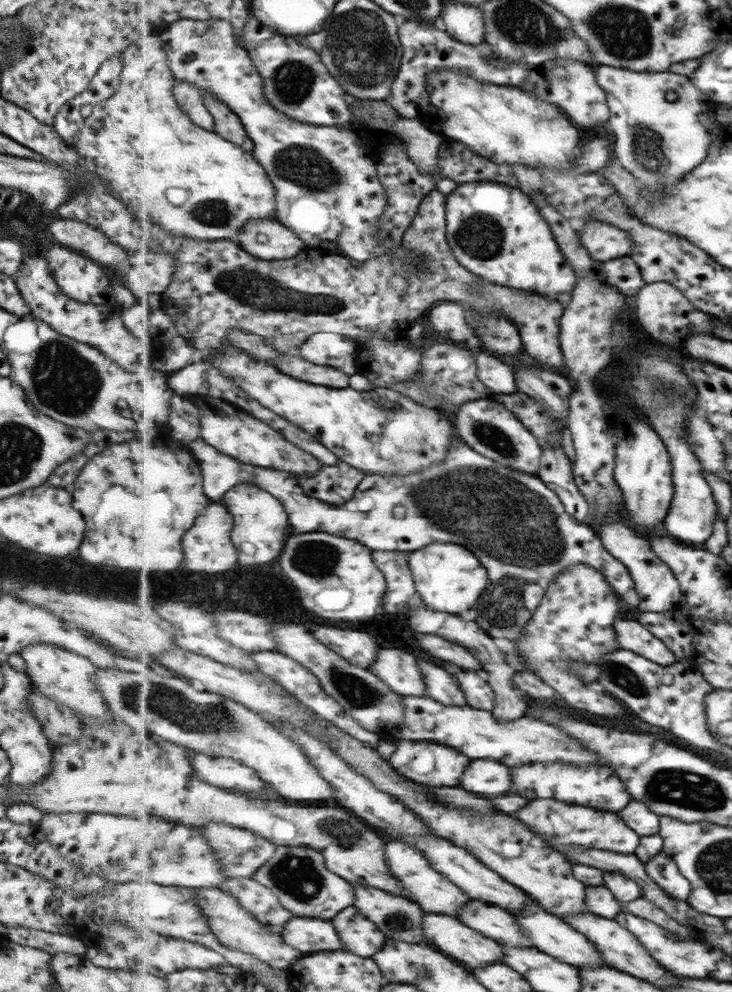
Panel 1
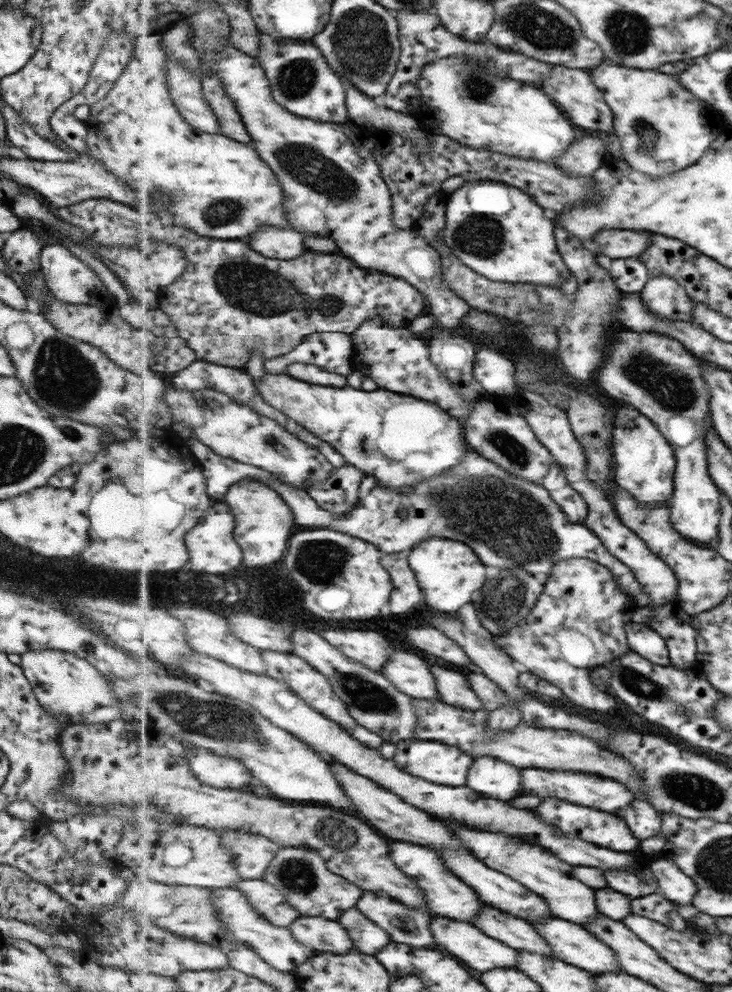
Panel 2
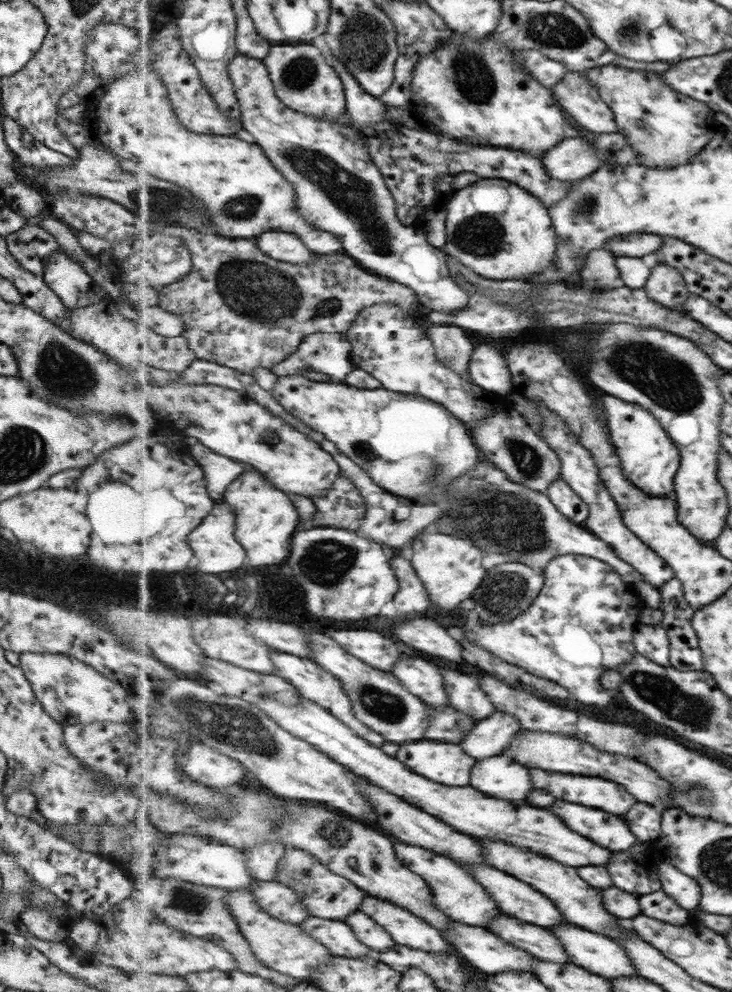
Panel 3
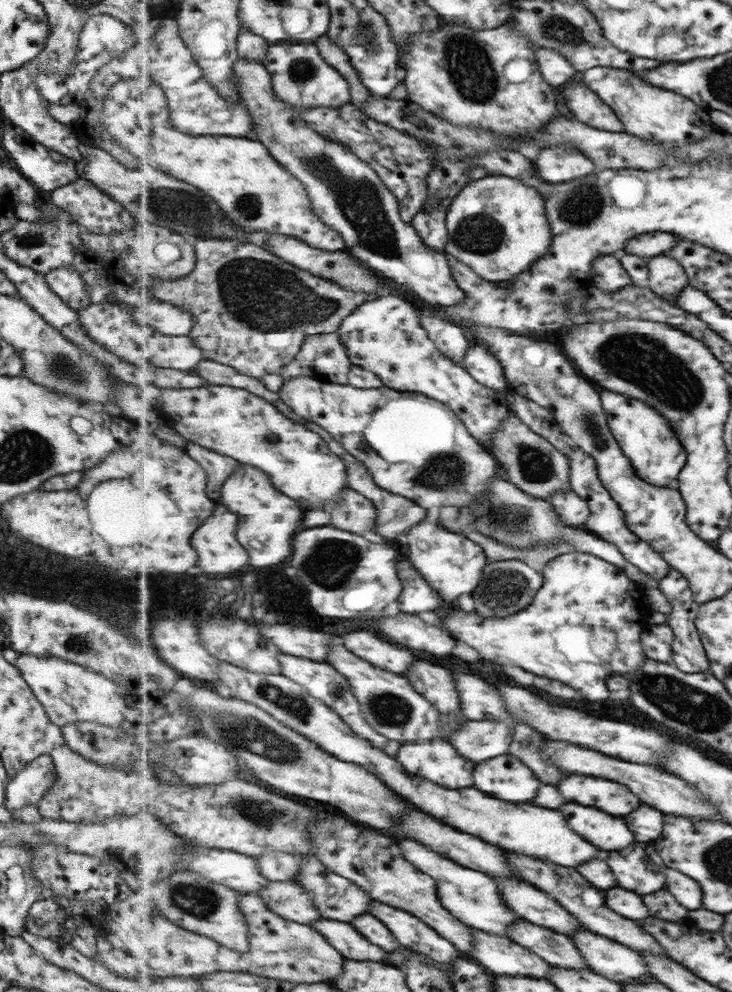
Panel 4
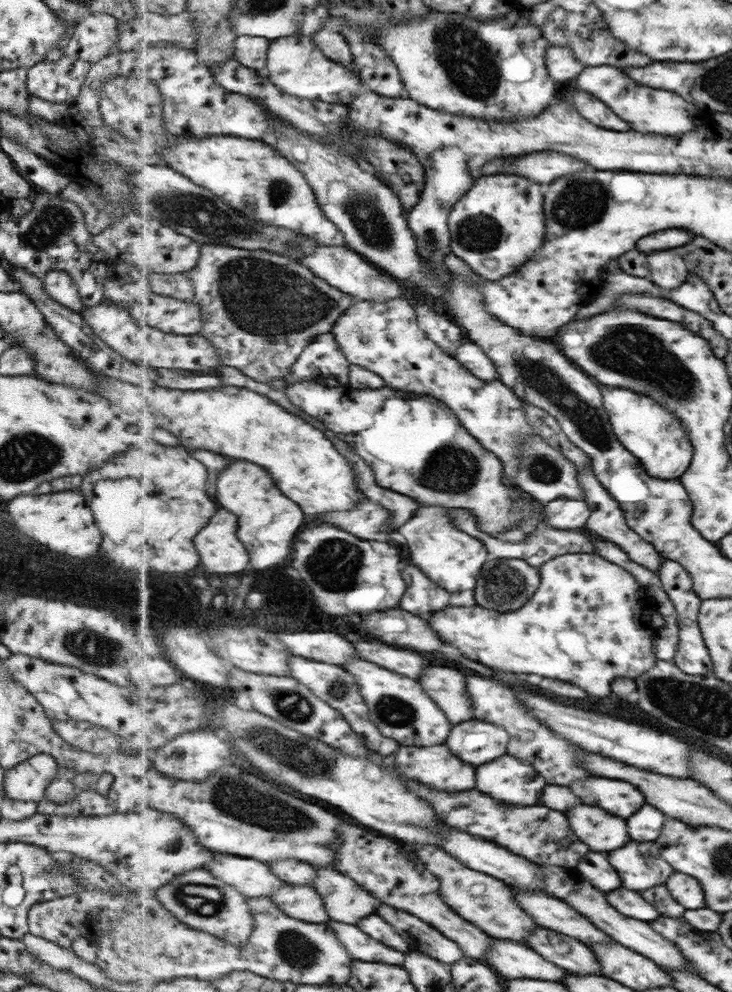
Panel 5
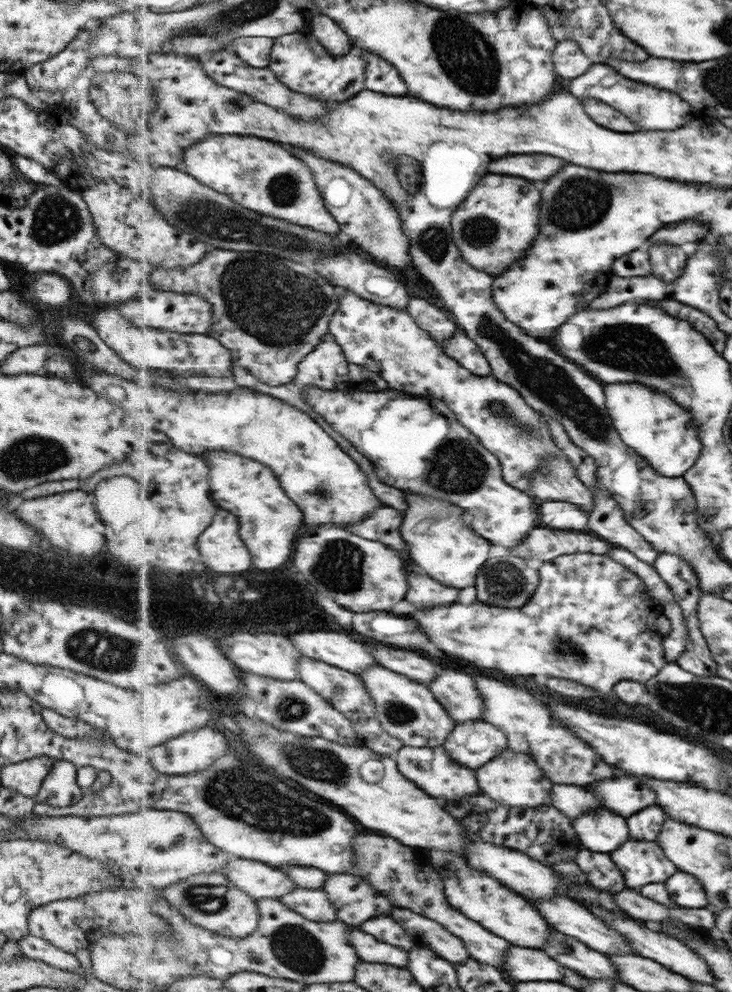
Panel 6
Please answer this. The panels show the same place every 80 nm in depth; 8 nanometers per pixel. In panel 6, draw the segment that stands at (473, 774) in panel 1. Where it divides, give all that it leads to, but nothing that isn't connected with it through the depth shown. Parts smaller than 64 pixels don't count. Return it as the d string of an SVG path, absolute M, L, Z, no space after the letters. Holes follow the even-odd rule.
M508 747L489 764L479 768L477 772L479 772L481 790L501 804L521 806L521 808L537 808L551 804L549 794L551 788L555 786L554 781L549 780L543 774L543 768L536 763L536 760L530 754L517 752Z

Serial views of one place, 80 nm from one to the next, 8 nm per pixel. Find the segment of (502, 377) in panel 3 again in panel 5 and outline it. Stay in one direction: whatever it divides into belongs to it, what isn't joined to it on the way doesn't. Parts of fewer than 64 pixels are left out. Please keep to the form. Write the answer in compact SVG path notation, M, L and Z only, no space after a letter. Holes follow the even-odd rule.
M465 336L464 343L458 348L455 358L465 367L470 369L481 380L500 380L497 365L487 353Z

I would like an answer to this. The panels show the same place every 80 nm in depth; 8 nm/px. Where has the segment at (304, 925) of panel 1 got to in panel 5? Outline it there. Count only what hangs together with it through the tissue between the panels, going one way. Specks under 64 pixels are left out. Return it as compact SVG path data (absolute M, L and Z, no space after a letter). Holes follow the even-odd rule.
M331 920L325 925L330 925L330 928L337 932L338 939L343 940L342 945L348 949L351 956L355 956L355 960L385 962L385 964L399 965L400 967L405 963L403 952L397 952L397 950L373 940L371 936L367 936L363 930L359 930L353 924Z

